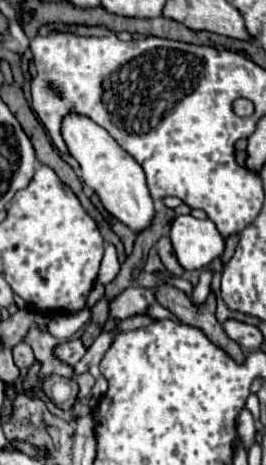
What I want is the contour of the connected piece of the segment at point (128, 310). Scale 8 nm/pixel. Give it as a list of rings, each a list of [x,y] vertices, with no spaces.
[[[131,285],[125,291],[121,291],[115,299],[109,301],[109,317],[111,319],[127,319],[139,313],[145,313],[145,309],[155,303],[153,291],[141,285]]]

